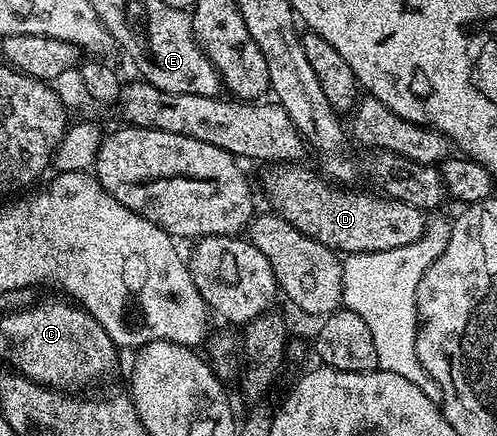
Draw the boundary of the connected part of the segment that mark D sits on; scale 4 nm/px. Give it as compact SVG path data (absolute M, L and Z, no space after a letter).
M273 165L265 175L265 195L276 214L281 215L292 227L299 229L307 237L327 245L332 251L342 254L359 252L386 252L387 249L403 248L418 240L425 232L426 214L418 207L407 205L398 199L379 193L359 193L343 189L336 182L330 181L324 174L316 175L313 171L301 167L305 165Z

